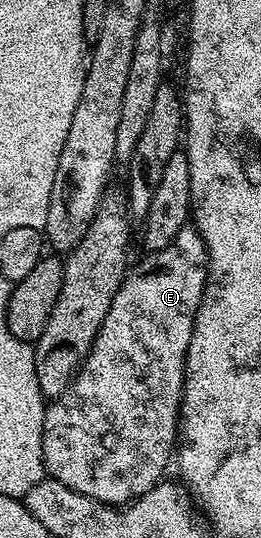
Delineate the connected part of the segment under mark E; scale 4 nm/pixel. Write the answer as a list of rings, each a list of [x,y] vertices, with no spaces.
[[[195,226],[183,227],[181,233],[177,233],[175,240],[164,251],[153,251],[144,256],[136,267],[134,264],[133,273],[128,274],[123,284],[117,289],[117,297],[113,297],[113,305],[109,305],[109,313],[105,313],[105,321],[101,321],[101,329],[91,346],[91,352],[87,355],[79,372],[75,374],[75,379],[69,385],[69,389],[65,389],[65,393],[61,393],[58,399],[52,399],[46,404],[47,412],[43,422],[43,466],[46,474],[50,478],[69,485],[69,489],[80,491],[89,497],[100,499],[102,503],[112,505],[126,505],[132,499],[149,493],[149,489],[164,482],[166,475],[163,474],[166,473],[170,463],[172,466],[183,402],[185,361],[189,353],[189,341],[193,337],[197,309],[203,300],[203,290],[207,288],[207,246]]]

